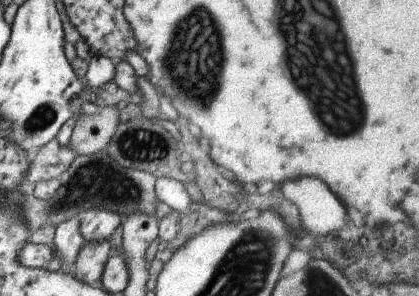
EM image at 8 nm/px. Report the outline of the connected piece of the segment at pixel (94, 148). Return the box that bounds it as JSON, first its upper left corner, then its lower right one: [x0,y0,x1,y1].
[70,106,120,156]

